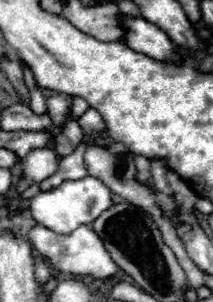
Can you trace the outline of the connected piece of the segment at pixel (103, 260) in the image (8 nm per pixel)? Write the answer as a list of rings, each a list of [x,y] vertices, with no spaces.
[[[34,225],[28,231],[28,237],[32,241],[32,247],[38,251],[38,255],[42,255],[44,259],[48,259],[56,271],[62,273],[70,273],[70,275],[88,275],[88,277],[96,277],[96,279],[106,279],[112,277],[118,271],[118,265],[112,261],[112,257],[108,257],[108,251],[104,249],[104,245],[100,245],[100,237],[96,237],[96,233],[92,233],[90,225],[82,225],[72,233],[54,233],[50,229],[46,229],[44,225]]]

